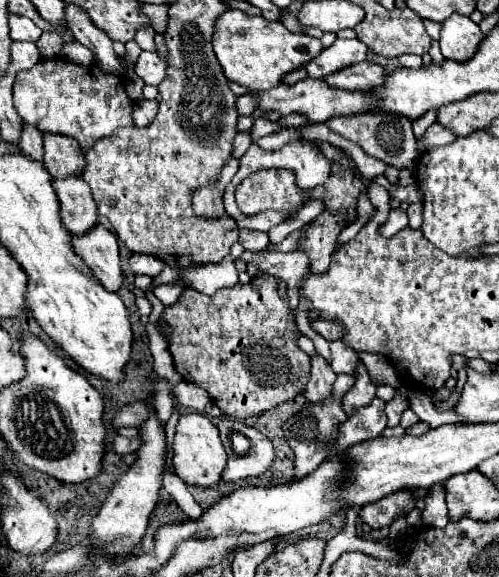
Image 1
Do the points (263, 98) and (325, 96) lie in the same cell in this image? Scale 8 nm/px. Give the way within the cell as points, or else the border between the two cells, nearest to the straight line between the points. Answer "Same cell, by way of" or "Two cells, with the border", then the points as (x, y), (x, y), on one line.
Same cell, by way of (282, 104)

